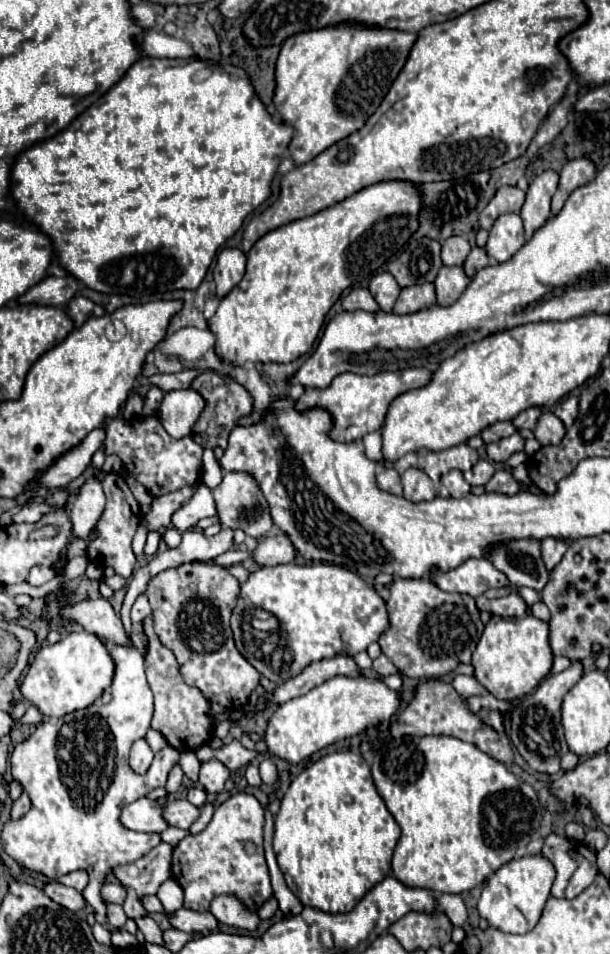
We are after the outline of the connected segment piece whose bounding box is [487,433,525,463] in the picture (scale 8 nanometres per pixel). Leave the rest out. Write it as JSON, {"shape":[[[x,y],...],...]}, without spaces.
{"shape":[[[513,433],[507,439],[501,439],[497,443],[489,443],[487,445],[487,455],[489,455],[491,461],[503,461],[505,463],[513,453],[523,449],[523,443],[525,443],[523,437],[519,433]]]}

